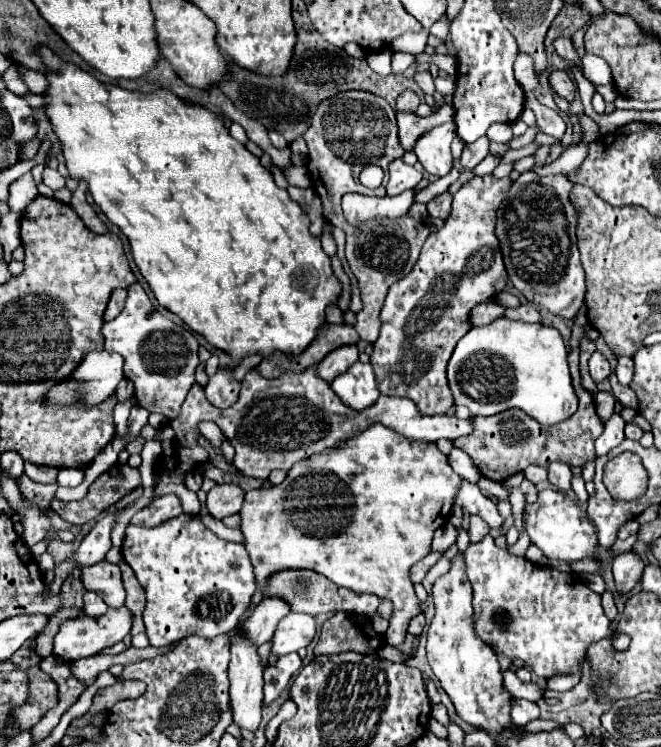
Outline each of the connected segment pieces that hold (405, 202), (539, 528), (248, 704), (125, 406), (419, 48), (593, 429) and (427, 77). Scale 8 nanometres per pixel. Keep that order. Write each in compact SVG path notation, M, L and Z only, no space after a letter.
M413 189L403 191L395 197L367 197L359 193L347 193L343 195L343 215L353 225L359 227L361 223L367 223L371 219L401 219L407 215L409 207L413 203Z
M539 491L537 501L527 503L523 515L531 543L537 545L549 559L563 559L569 563L585 557L595 557L593 553L597 553L597 531L593 529L593 523L587 521L581 505L563 495L561 491Z
M237 639L231 647L229 663L229 699L233 711L233 723L239 729L257 731L261 723L263 701L263 665L257 655L257 647L249 641Z
M132 398L124 403L117 403L113 409L113 420L115 424L115 437L123 438L129 435L129 429L127 429L128 416L130 414L131 407L138 403L136 398Z
M423 28L418 33L405 33L390 43L393 52L404 52L417 55L424 52L429 37L429 29Z
M579 369L571 371L571 377L575 393L579 397L579 409L561 425L547 427L537 423L521 409L507 409L491 417L473 417L473 433L467 437L459 437L455 445L473 459L481 475L493 481L503 481L513 473L525 471L529 465L549 467L551 463L561 461L569 467L583 467L585 463L595 459L593 441L603 433L603 423L597 417L593 395L581 387Z
M417 71L417 73L415 73L415 81L417 81L417 85L425 91L425 95L435 95L435 85L433 85L431 73L427 73L427 71Z

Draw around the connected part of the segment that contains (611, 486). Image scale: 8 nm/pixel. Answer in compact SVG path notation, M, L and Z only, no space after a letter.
M633 453L613 457L603 471L603 483L617 501L633 501L645 493L645 471Z

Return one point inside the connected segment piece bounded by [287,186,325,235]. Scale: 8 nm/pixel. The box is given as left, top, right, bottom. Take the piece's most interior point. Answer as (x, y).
(307, 199)

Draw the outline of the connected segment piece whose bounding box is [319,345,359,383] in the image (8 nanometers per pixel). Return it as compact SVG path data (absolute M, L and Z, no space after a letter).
M341 345L321 359L319 373L321 373L321 377L325 377L331 383L333 377L337 377L337 373L343 373L357 359L359 359L357 345Z

